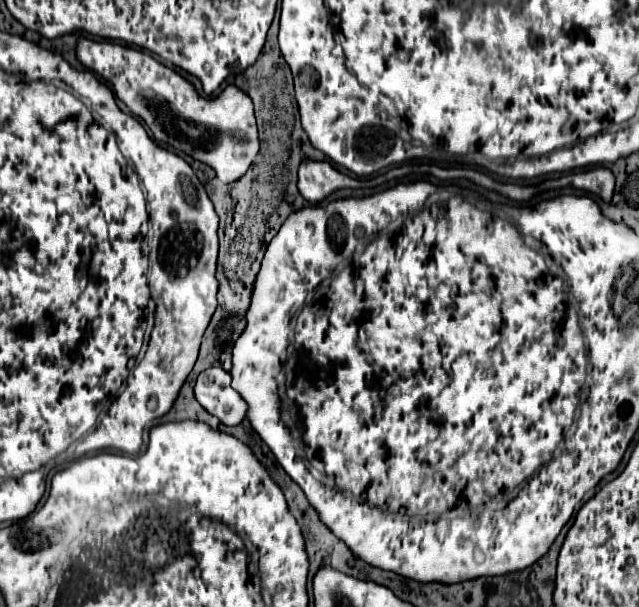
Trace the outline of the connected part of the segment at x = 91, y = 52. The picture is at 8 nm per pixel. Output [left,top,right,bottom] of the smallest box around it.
[77,37,261,183]

